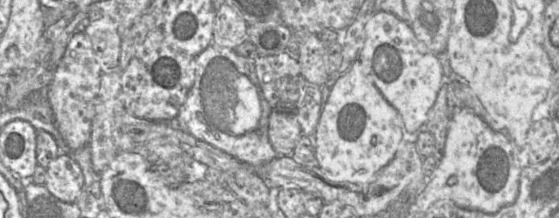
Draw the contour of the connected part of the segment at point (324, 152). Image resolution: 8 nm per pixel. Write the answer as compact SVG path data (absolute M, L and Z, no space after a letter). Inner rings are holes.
M358 59L335 82L314 132L315 157L326 176L337 182L368 183L394 158L403 138L397 110L368 79Z

